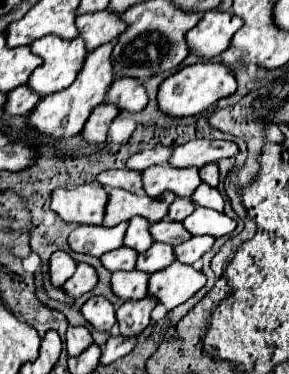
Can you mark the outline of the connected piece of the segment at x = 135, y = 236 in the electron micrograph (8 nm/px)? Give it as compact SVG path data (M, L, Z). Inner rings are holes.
M136 216L130 220L130 226L126 230L126 238L124 238L124 246L134 248L136 252L144 252L152 246L154 238L150 234L150 222L142 216Z

